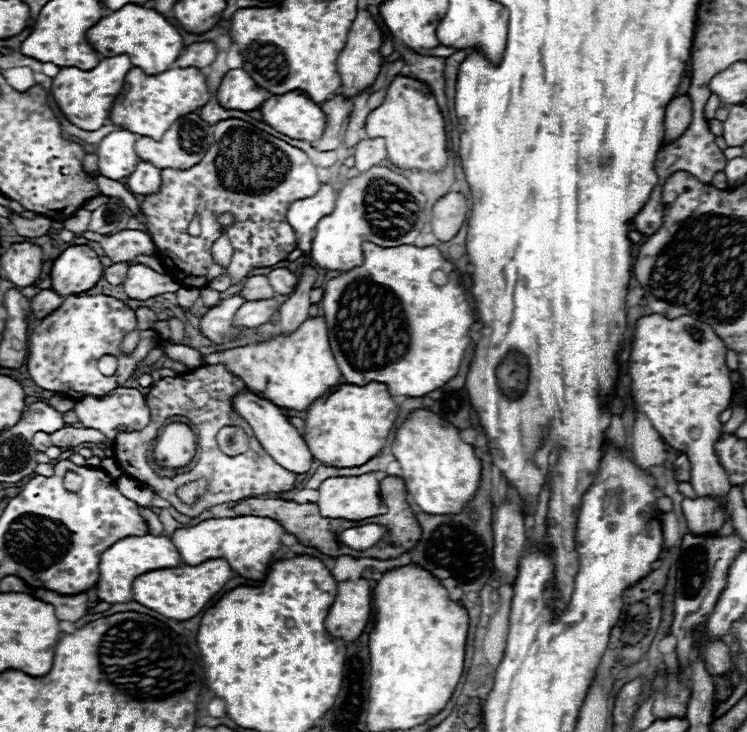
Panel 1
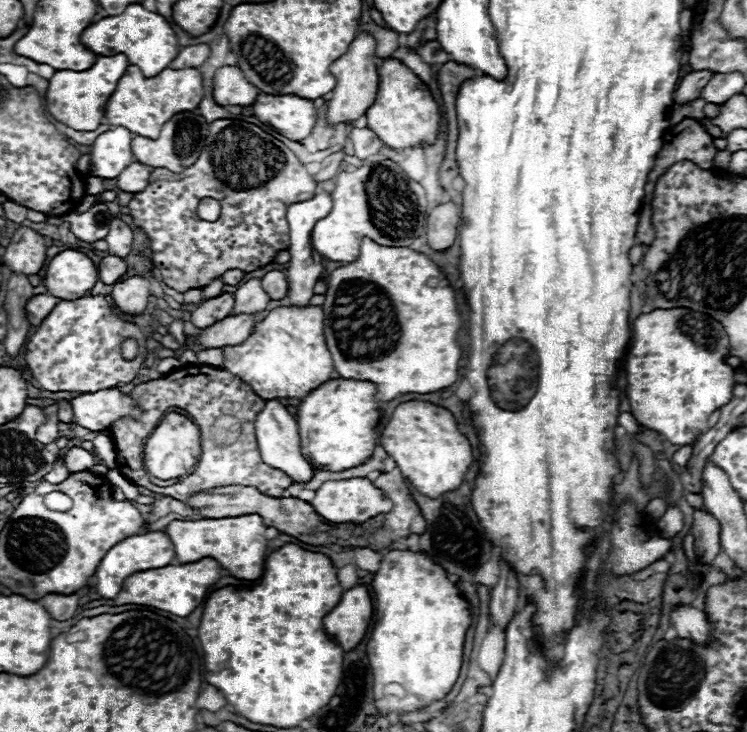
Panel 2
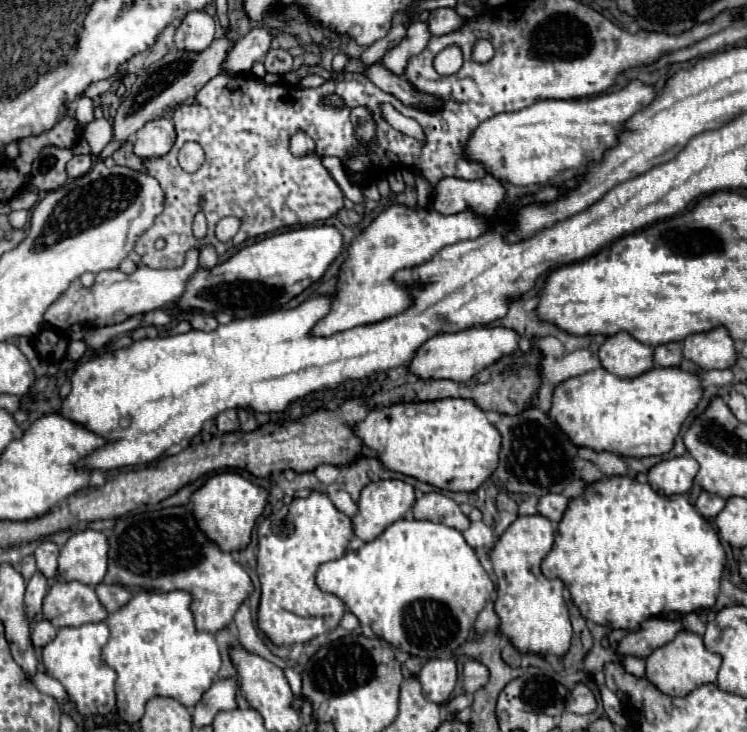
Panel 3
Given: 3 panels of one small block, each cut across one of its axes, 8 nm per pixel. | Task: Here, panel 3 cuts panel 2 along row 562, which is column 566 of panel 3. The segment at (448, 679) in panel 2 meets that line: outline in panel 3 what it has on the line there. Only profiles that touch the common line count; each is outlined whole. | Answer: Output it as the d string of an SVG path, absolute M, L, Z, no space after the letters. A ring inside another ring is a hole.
M596 368L560 382L548 414L576 446L644 458L666 454L672 448L682 422L696 408L700 396L700 378L680 368L652 368L636 378L618 378L606 368Z

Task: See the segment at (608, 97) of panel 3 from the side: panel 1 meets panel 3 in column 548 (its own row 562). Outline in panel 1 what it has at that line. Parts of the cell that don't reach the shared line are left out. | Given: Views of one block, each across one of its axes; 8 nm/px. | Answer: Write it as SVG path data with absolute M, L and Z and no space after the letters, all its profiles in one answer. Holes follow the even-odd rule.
M146 534L146 536L128 536L124 540L118 540L100 558L100 566L98 566L100 576L96 584L98 598L110 604L130 602L132 600L132 580L136 576L150 572L150 570L158 570L158 568L176 568L180 564L182 564L180 554L168 536Z

